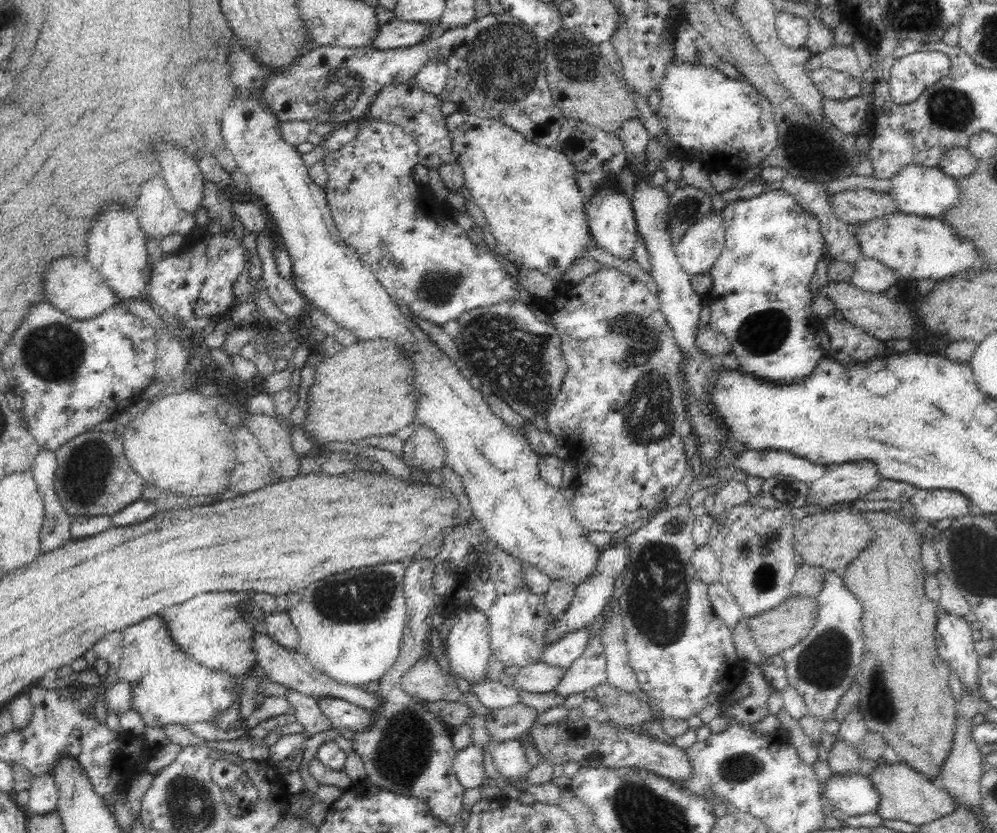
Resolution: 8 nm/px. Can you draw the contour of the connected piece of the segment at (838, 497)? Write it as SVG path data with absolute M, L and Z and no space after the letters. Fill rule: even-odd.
M870 460L833 464L824 476L808 485L806 504L815 512L834 503L848 505L872 492L882 481L876 463Z

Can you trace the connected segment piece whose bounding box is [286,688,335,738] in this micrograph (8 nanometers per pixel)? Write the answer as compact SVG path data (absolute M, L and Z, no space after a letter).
M288 688L286 699L295 708L297 722L305 727L302 734L306 737L311 738L318 733L335 729L313 696Z

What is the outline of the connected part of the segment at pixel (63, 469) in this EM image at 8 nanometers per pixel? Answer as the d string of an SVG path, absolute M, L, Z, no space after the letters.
M92 429L83 432L59 446L55 453L58 468L52 485L71 517L116 514L139 499L146 483L130 466L120 431L115 433Z

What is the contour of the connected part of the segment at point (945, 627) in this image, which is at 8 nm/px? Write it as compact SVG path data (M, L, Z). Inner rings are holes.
M939 612L936 624L936 645L939 656L956 674L969 692L980 696L978 686L978 666L981 657L976 653L975 642L972 639L973 625L964 617Z

